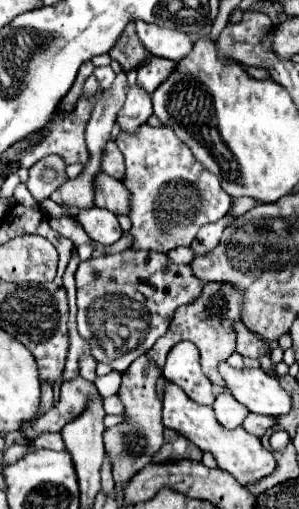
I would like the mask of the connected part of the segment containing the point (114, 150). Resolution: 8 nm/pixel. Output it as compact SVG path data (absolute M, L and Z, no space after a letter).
M107 140L105 144L105 152L101 152L101 168L111 174L117 180L123 180L125 174L125 164L123 164L123 154L119 152L115 140Z

